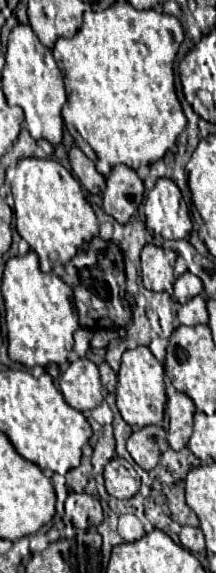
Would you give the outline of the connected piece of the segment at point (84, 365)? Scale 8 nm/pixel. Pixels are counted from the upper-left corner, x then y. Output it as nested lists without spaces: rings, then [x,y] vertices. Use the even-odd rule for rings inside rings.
[[[77,359],[59,379],[61,393],[65,401],[77,411],[91,411],[103,403],[103,387],[99,379],[99,369],[89,359]]]

